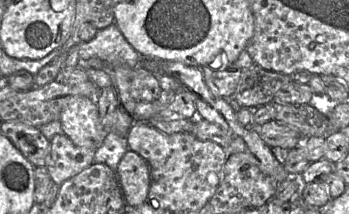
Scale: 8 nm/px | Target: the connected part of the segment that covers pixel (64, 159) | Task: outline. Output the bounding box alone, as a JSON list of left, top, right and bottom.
[46,134,95,186]

